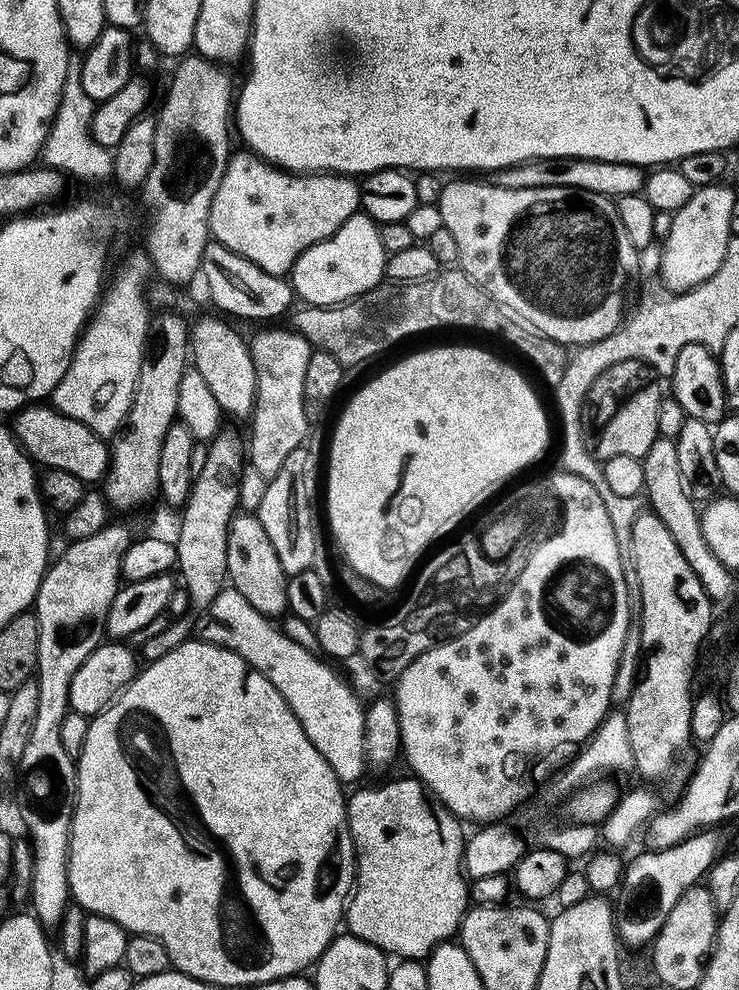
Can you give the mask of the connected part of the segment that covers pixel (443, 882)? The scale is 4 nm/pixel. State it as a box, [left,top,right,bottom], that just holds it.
[346,778,470,962]

